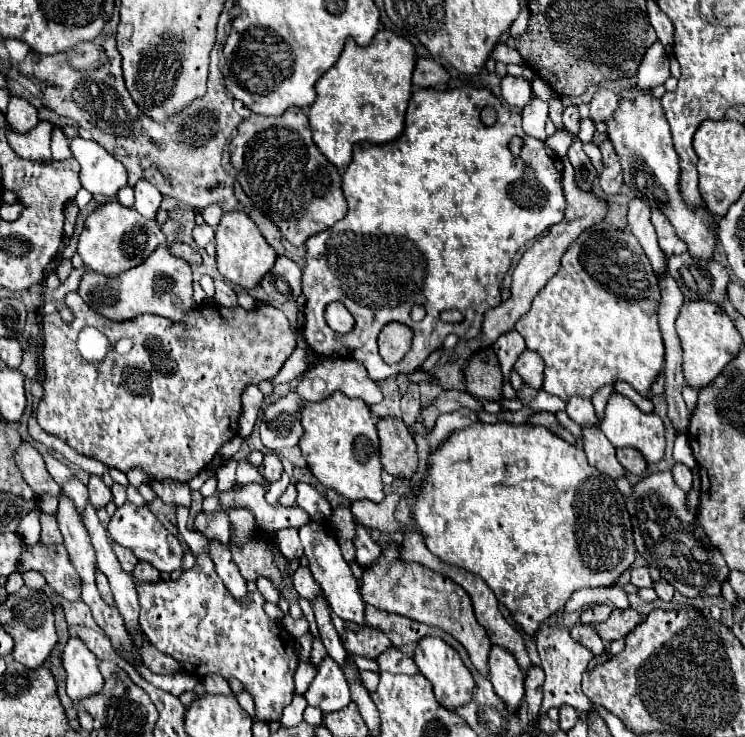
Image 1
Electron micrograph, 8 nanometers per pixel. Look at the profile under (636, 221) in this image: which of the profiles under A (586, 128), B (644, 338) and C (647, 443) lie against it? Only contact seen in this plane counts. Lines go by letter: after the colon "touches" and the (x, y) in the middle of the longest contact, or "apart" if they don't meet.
A: apart
B: touches (642, 249)
C: apart

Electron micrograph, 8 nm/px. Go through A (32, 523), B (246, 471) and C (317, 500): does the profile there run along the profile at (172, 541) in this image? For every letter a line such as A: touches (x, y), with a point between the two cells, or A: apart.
A: apart
B: apart
C: apart

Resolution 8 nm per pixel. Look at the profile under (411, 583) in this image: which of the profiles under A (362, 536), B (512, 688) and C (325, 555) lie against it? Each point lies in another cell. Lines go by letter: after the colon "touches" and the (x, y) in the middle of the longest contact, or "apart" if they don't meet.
A: touches (378, 559)
B: touches (487, 661)
C: touches (360, 592)

